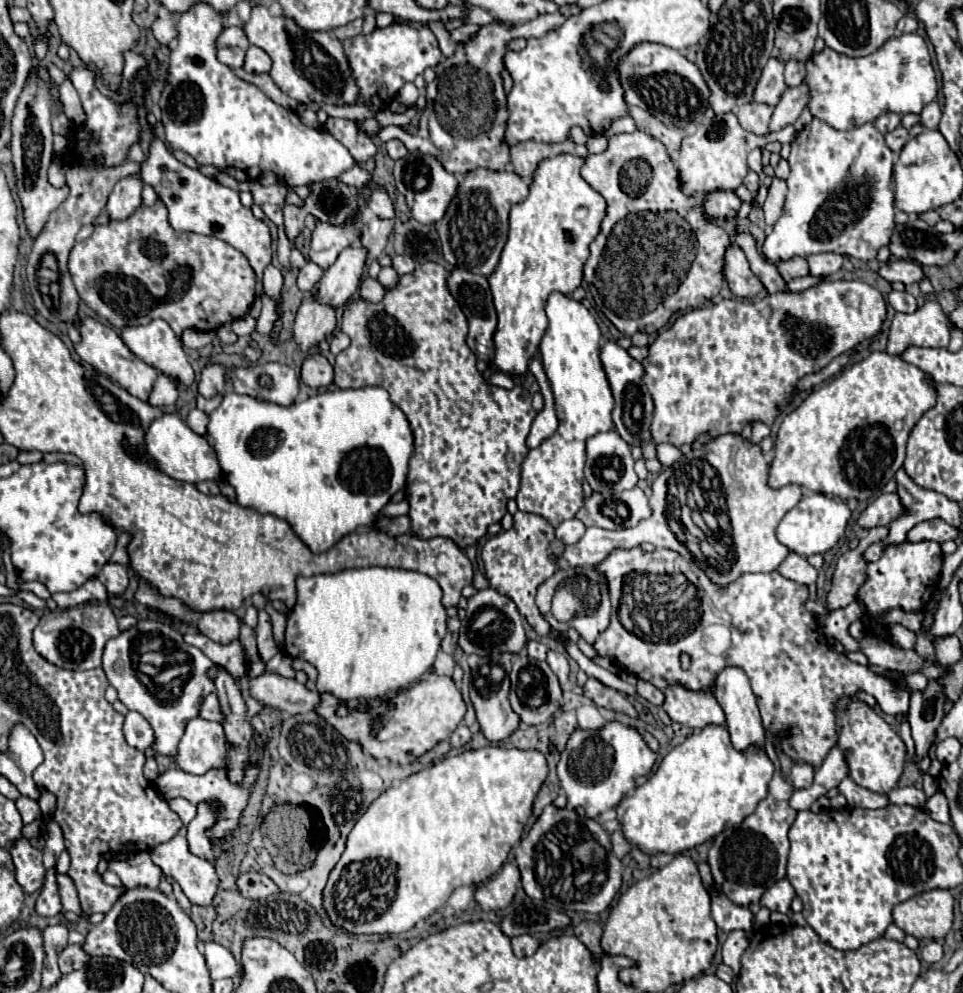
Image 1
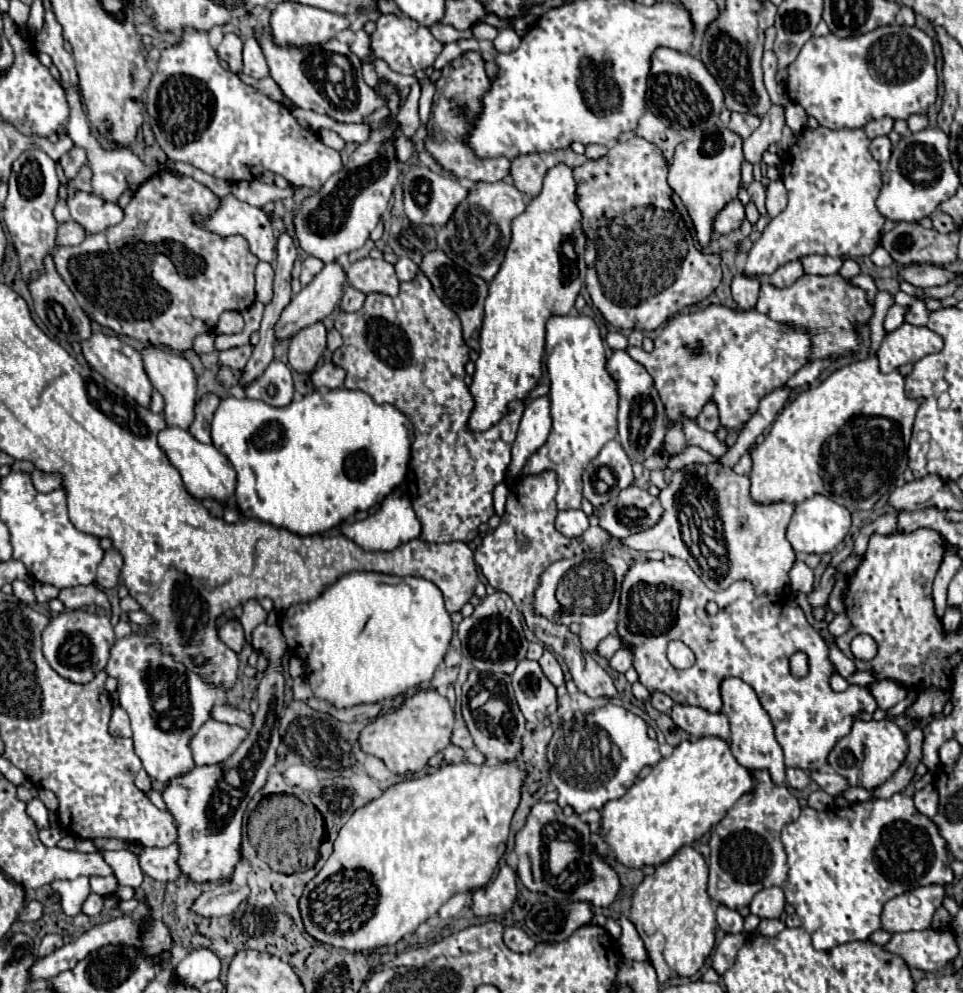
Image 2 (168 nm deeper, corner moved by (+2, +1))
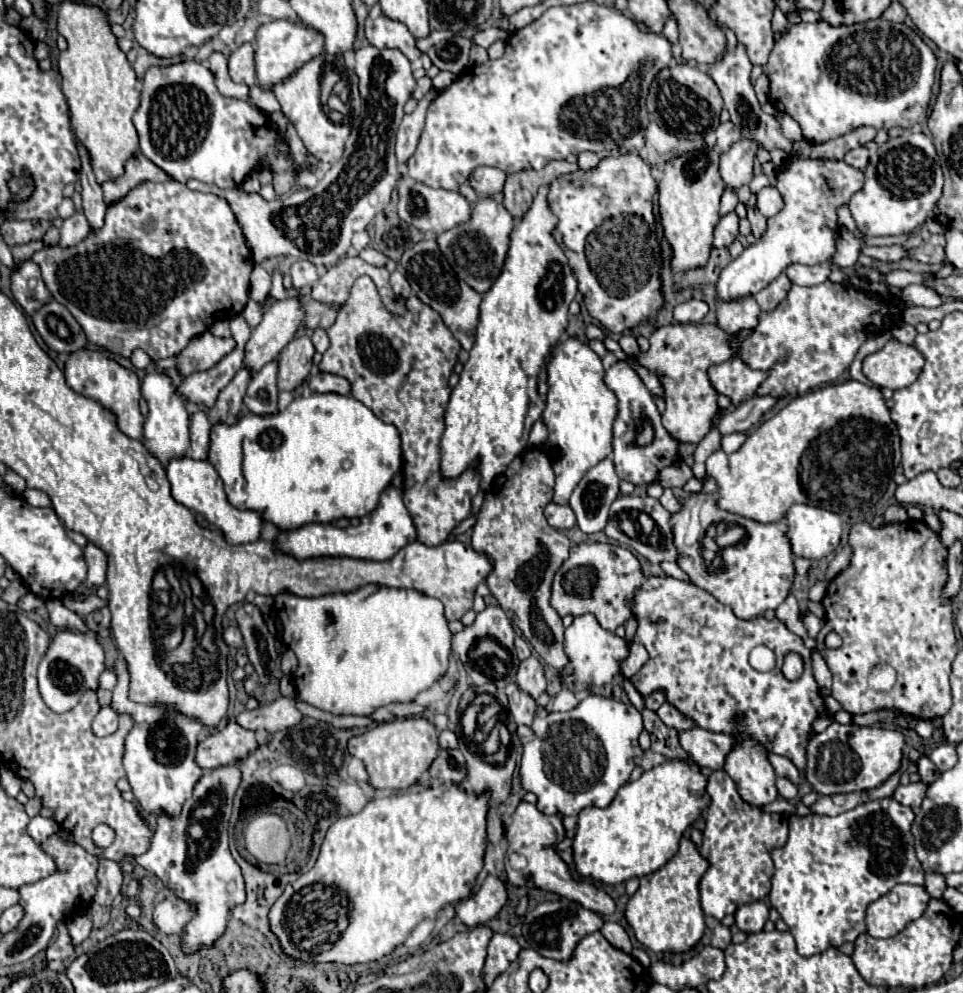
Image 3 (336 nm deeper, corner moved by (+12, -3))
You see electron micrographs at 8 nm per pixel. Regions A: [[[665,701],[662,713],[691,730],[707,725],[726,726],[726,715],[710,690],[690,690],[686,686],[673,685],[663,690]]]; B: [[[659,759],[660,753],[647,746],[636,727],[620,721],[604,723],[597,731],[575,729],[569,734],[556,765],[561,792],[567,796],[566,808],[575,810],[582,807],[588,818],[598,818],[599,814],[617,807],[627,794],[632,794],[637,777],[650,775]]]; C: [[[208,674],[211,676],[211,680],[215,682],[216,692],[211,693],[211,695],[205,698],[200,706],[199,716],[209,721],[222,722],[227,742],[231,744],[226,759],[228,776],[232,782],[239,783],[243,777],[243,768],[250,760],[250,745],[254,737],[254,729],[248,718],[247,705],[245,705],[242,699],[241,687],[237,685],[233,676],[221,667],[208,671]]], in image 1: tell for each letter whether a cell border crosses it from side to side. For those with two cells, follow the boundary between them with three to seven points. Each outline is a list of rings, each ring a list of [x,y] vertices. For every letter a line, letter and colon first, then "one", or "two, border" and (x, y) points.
A: one
B: one
C: two, border (216, 692), (223, 716), (222, 722)

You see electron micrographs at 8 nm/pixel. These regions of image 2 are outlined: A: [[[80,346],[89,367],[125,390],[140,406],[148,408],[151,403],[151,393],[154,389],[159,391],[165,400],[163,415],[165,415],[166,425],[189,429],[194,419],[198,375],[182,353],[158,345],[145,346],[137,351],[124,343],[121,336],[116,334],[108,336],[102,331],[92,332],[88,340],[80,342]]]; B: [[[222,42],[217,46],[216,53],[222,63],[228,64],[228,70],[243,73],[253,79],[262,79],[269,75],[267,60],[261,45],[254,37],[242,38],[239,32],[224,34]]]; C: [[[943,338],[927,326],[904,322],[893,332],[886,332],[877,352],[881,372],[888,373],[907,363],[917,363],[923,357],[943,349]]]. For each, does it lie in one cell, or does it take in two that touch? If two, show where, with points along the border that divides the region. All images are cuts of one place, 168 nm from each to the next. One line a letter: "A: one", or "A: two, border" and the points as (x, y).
A: two, border (139, 351), (144, 372), (154, 388)
B: two, border (243, 38), (241, 50), (242, 72)
C: one

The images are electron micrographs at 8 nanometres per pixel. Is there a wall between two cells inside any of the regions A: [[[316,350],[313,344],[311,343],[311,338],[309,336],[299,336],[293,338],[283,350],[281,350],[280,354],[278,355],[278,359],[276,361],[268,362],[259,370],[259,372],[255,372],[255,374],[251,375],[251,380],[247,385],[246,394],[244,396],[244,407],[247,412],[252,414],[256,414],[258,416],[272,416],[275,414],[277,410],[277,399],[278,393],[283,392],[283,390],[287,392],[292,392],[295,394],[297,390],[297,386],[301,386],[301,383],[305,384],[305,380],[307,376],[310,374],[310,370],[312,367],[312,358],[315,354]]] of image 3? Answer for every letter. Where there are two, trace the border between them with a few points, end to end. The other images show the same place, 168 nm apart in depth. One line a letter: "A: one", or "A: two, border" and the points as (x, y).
A: two, border (277, 360), (276, 388), (278, 392)

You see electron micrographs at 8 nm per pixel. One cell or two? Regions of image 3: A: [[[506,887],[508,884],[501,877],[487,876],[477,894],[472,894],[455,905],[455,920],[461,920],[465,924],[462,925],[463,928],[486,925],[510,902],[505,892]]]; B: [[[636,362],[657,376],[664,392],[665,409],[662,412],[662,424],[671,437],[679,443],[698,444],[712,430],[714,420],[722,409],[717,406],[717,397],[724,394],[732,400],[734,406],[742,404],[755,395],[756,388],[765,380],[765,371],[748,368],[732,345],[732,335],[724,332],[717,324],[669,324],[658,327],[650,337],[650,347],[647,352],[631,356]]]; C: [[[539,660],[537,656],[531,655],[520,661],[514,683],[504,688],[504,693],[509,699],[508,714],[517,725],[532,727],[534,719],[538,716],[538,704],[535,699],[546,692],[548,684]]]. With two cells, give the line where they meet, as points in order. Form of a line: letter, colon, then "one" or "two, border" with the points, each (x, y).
A: one
B: two, border (736, 356), (726, 359), (721, 363), (713, 364), (707, 370), (712, 386), (718, 394)
C: two, border (514, 682), (522, 691), (534, 699)

